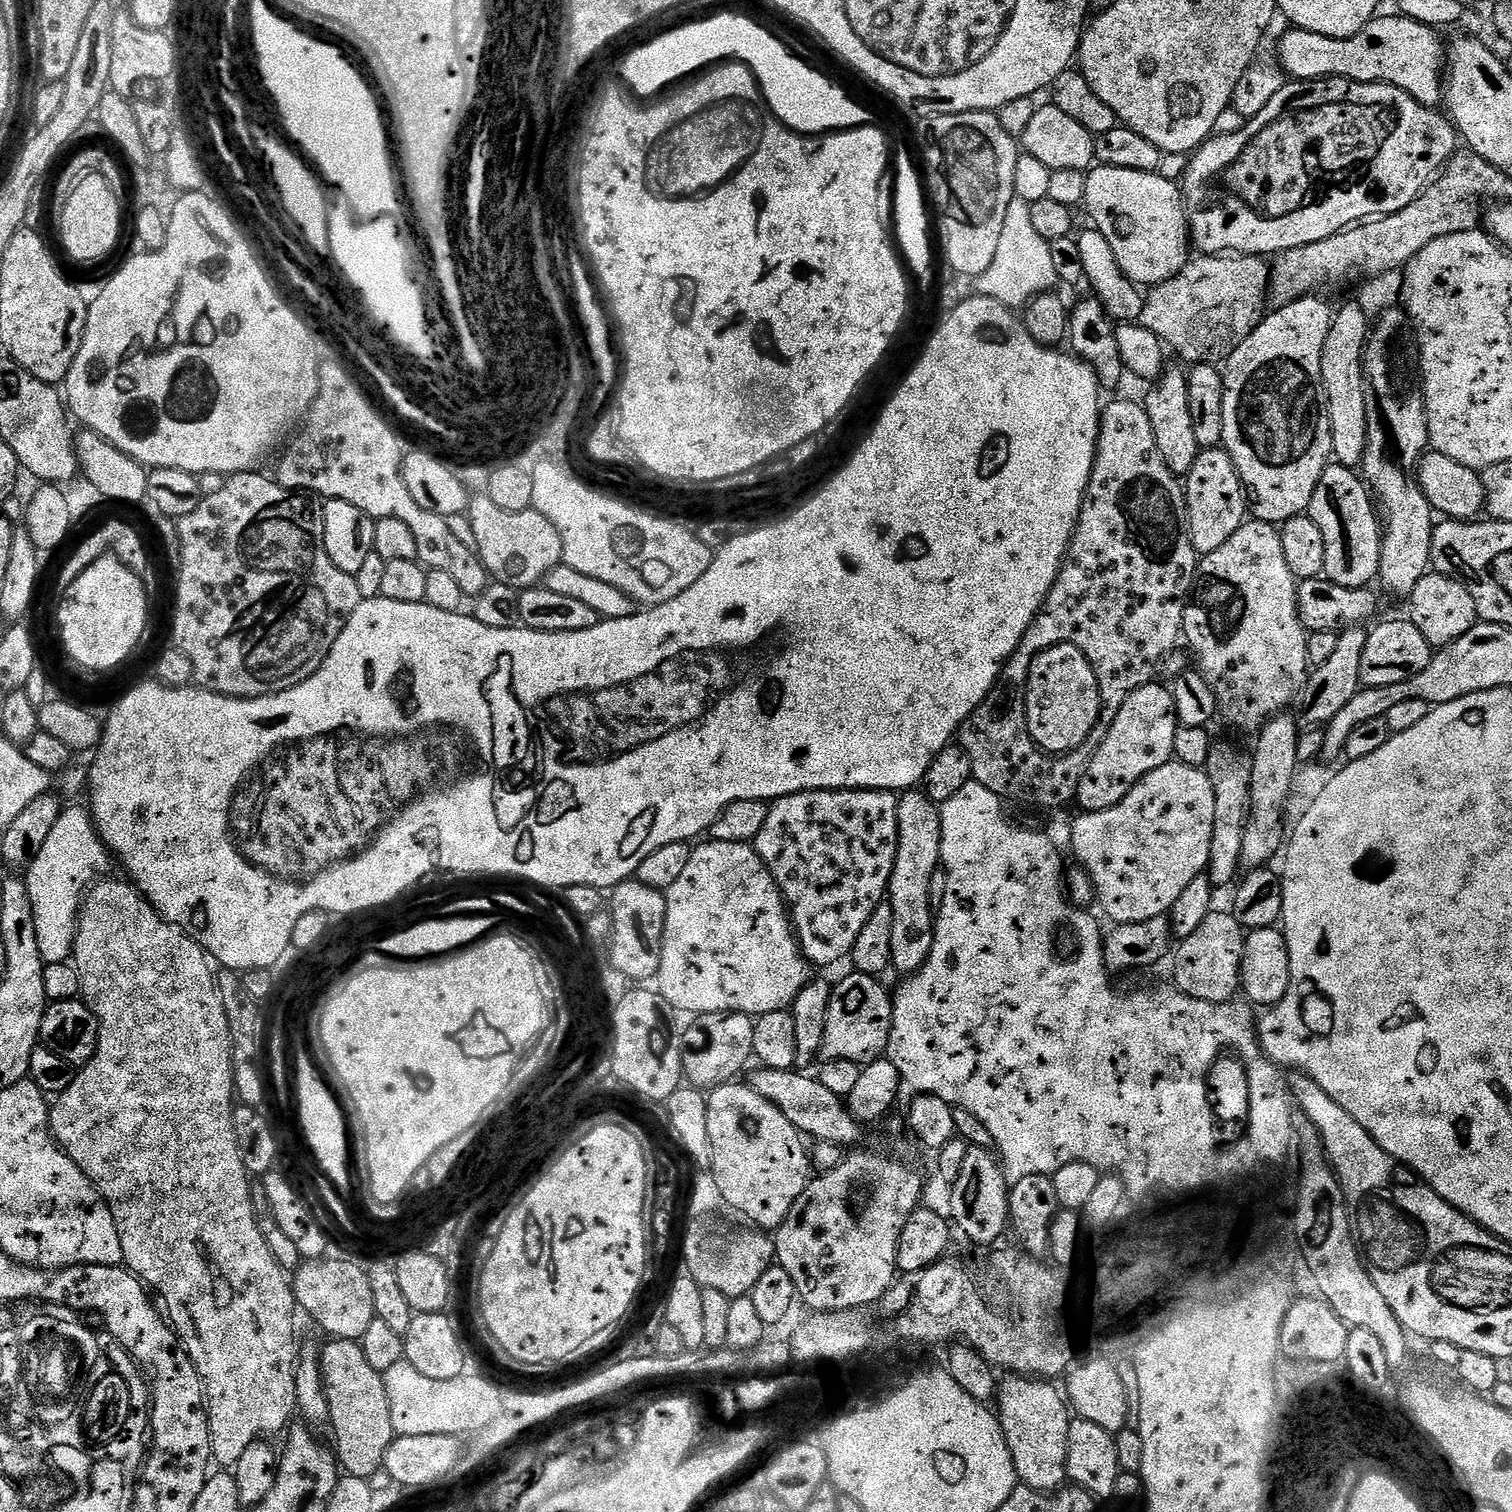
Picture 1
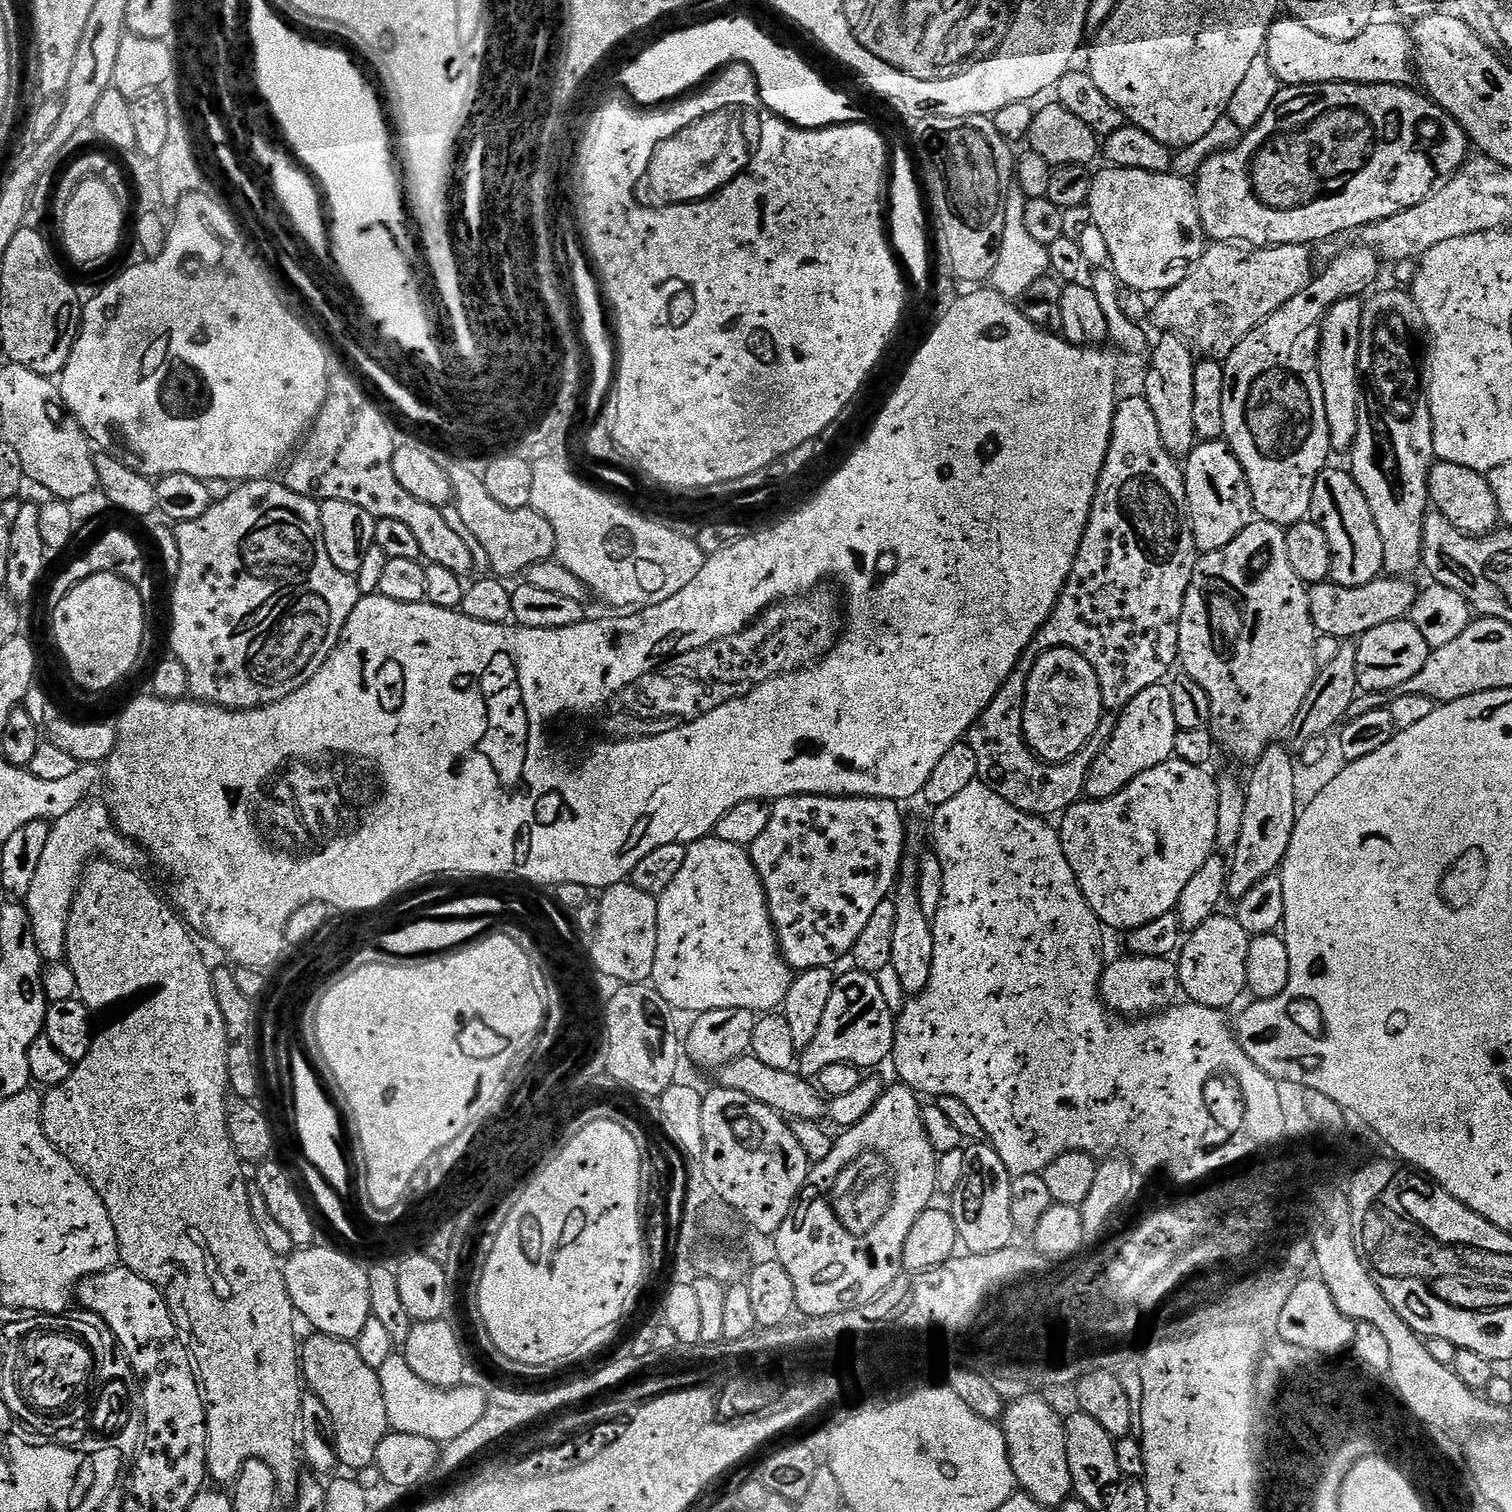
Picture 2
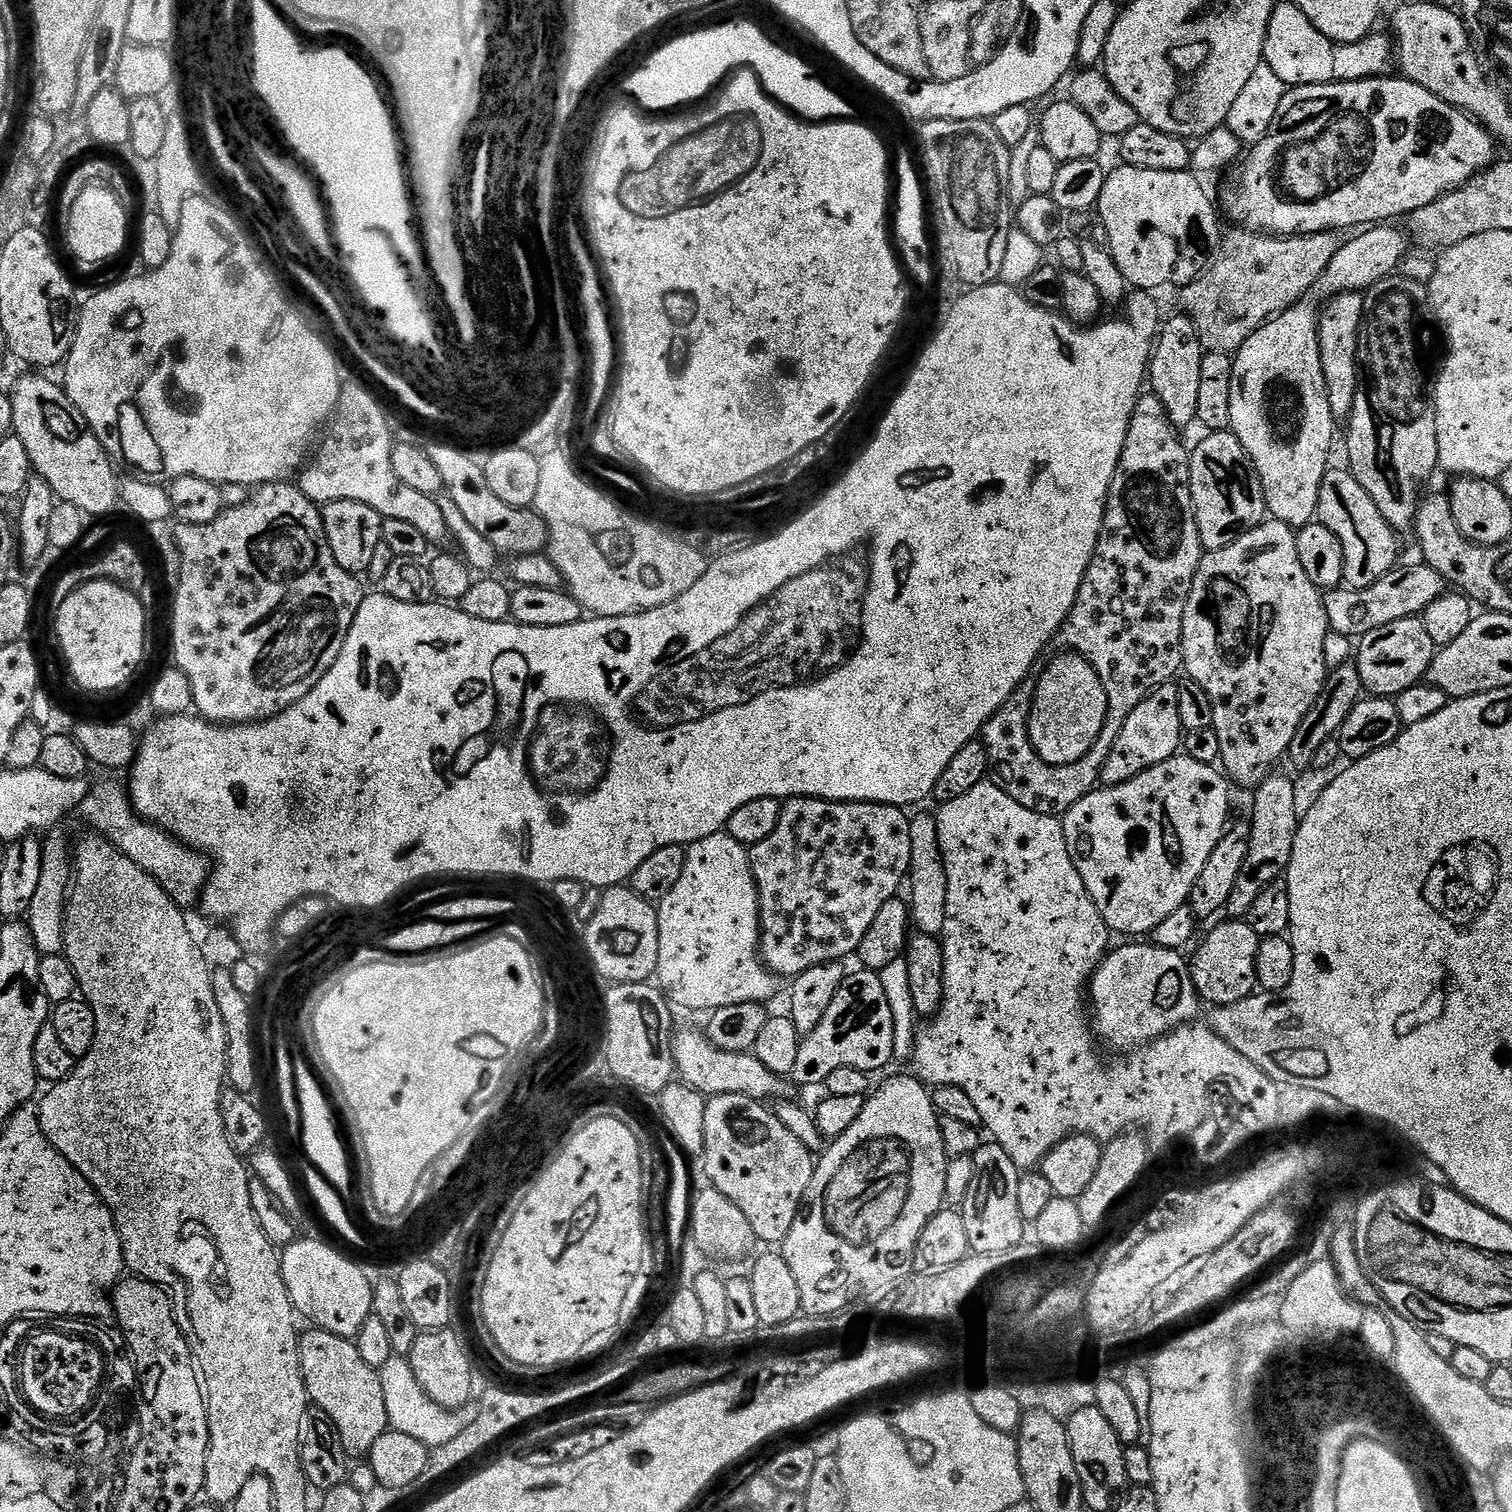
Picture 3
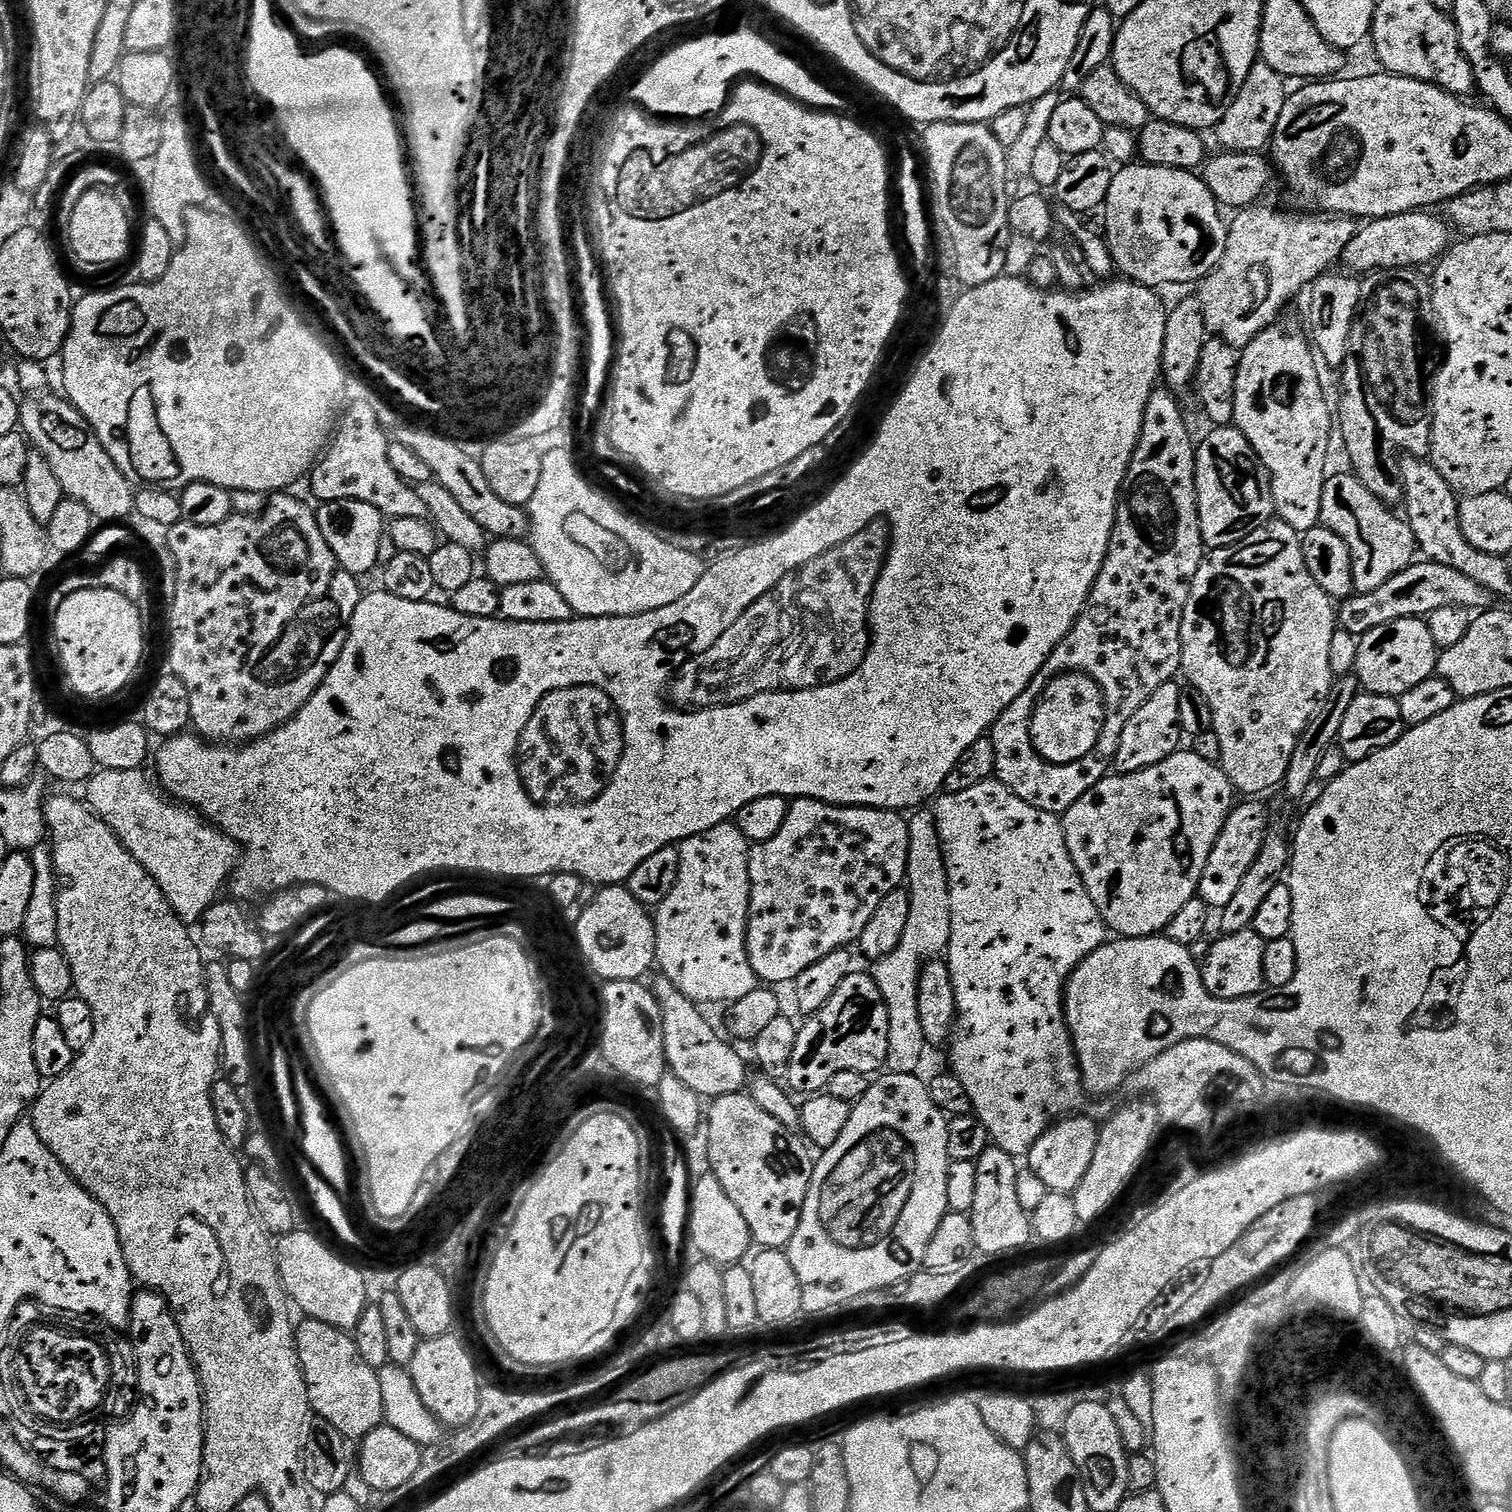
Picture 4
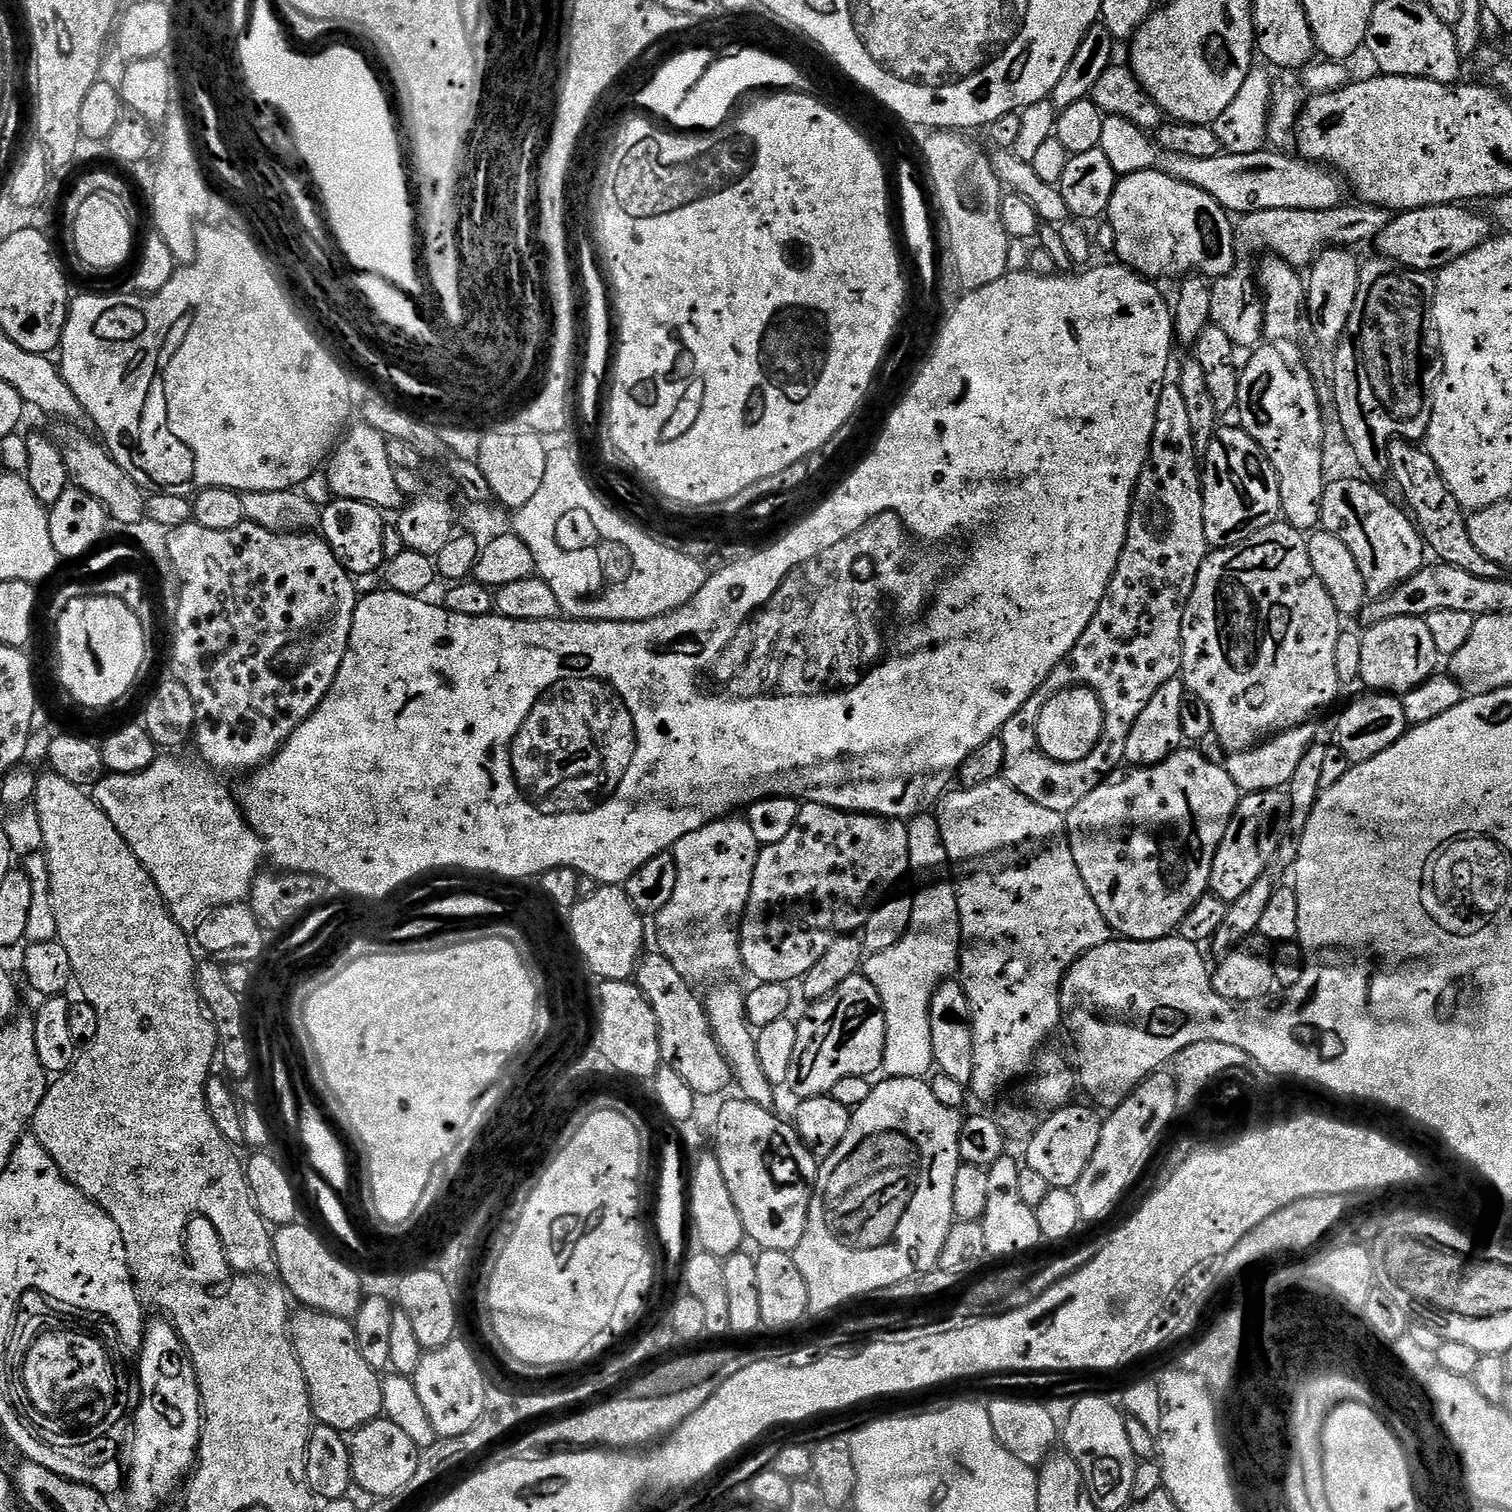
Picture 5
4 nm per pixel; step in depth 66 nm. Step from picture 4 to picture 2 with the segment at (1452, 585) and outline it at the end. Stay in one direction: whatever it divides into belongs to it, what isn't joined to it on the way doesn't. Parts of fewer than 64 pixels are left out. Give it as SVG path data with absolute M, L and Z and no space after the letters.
M1381 575L1379 578L1366 582L1366 586L1342 586L1325 582L1323 584L1313 584L1310 588L1312 598L1312 617L1316 631L1322 636L1333 636L1341 642L1351 641L1353 638L1365 636L1374 626L1386 626L1386 622L1403 620L1411 613L1414 602L1418 595L1417 585L1412 585L1411 579L1403 576Z

